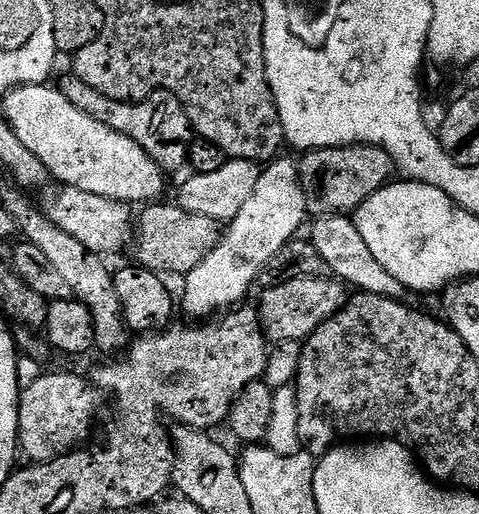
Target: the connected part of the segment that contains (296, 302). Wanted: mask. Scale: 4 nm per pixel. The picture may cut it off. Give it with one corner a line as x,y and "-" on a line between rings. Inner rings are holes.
300,276
291,282
283,282
274,288
264,289
260,293
259,315
261,326
270,341
296,340
304,342
327,318
331,318
345,305
347,288
336,279

